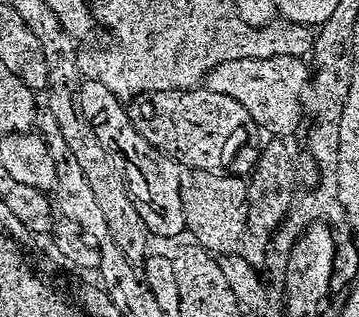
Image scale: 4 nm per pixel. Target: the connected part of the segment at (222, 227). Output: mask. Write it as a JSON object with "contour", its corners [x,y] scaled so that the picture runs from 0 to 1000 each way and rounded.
{"contour":[[[526,530],[499,546],[504,574],[504,666],[515,675],[515,722],[552,779],[591,801],[643,801],[674,773],[688,685],[688,571],[671,552],[632,555],[630,539],[585,543]]]}

